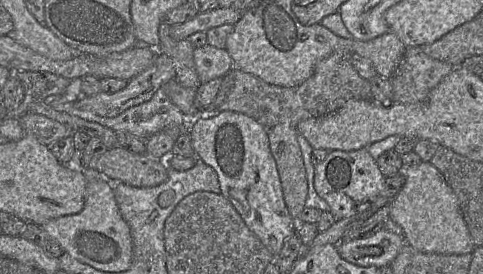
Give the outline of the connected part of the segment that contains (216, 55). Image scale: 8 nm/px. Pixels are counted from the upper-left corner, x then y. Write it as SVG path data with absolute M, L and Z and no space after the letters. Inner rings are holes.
M208 43L202 47L194 47L193 57L201 84L223 78L235 67L226 48L217 48Z

